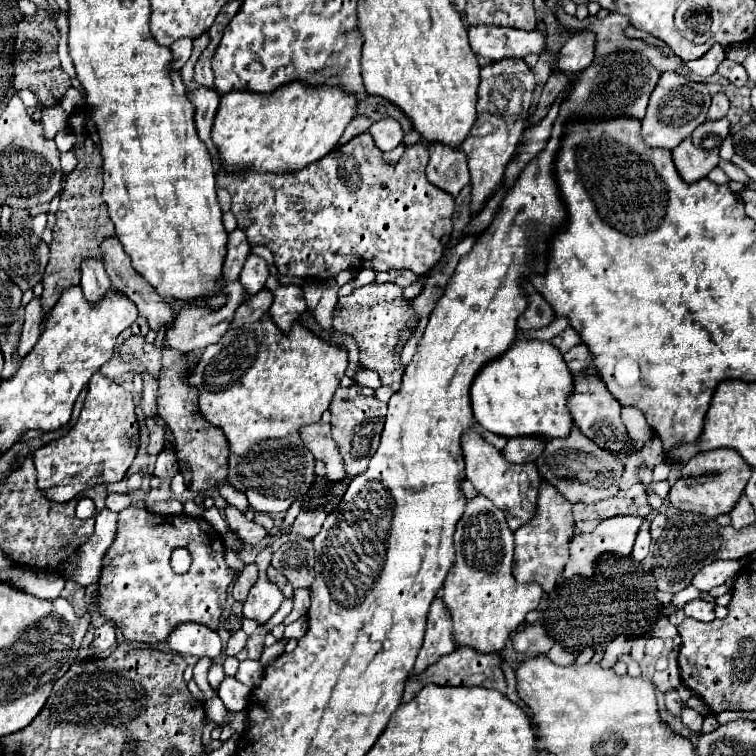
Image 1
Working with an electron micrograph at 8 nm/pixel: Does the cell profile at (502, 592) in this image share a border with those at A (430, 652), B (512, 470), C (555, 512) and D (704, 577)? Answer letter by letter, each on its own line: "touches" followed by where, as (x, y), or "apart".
A: touches (450, 620)
B: touches (498, 509)
C: touches (514, 576)
D: apart

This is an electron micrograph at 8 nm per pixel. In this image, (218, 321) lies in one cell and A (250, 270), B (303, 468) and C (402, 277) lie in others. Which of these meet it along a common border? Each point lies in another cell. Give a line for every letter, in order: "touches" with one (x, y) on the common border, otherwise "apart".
A: touches (243, 288)
B: touches (218, 340)
C: apart

